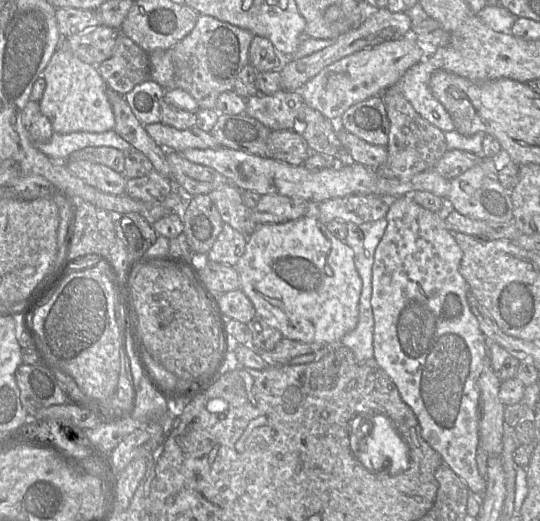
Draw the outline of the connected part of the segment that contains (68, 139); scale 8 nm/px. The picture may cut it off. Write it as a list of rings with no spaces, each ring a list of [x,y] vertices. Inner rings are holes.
[[[115,130],[102,133],[73,132],[59,134],[53,132],[51,138],[44,143],[35,143],[37,149],[56,162],[66,161],[69,156],[86,147],[113,147],[126,153],[131,145],[120,137]]]

